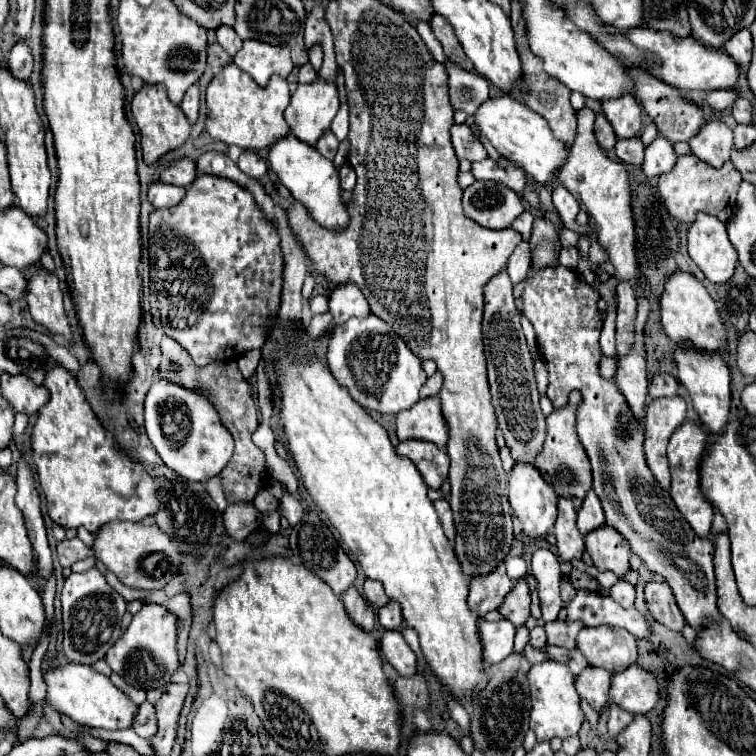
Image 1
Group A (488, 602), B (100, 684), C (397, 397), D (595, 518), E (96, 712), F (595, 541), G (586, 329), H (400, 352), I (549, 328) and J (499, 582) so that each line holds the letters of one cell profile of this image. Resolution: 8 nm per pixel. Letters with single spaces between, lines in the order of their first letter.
A J
B E
C H
D
F
G I

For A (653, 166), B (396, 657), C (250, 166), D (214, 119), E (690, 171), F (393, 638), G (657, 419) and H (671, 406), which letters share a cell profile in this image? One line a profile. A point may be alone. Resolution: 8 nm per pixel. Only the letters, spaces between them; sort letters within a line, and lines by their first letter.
A
B F
C
D
E
G H

